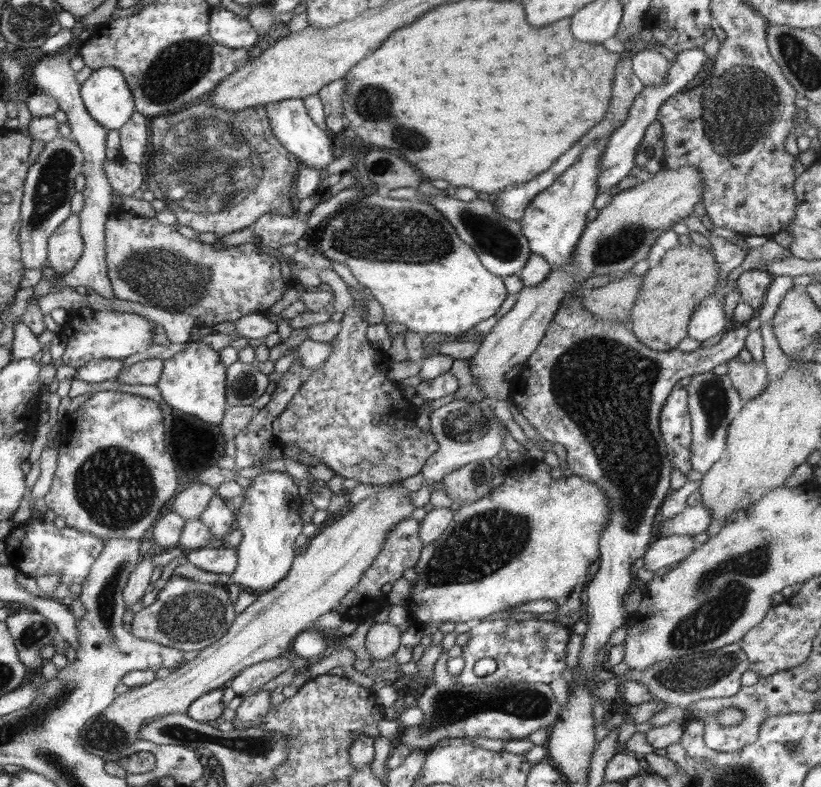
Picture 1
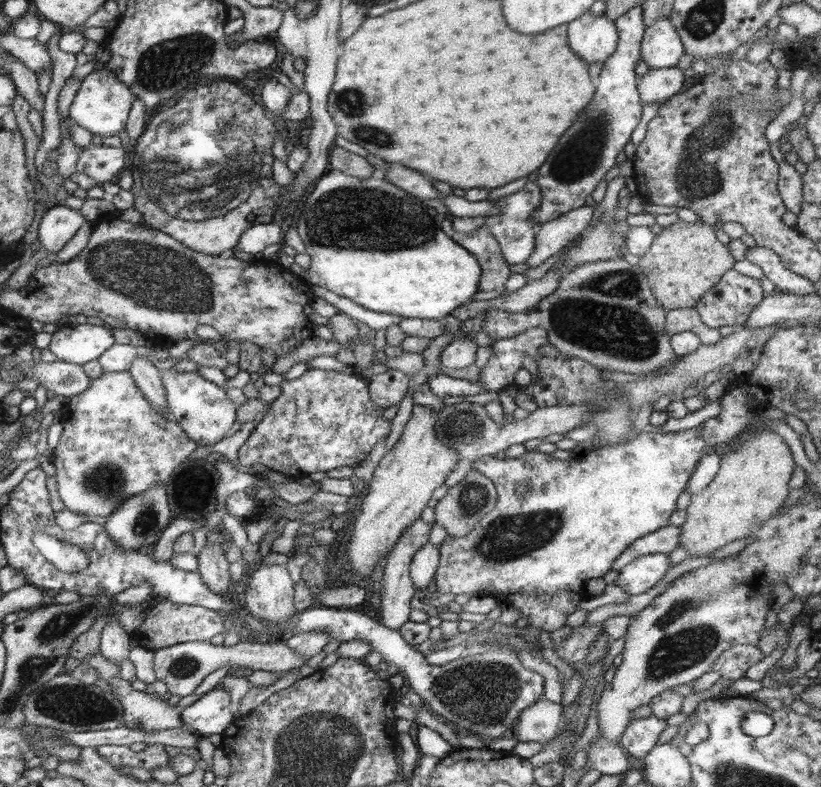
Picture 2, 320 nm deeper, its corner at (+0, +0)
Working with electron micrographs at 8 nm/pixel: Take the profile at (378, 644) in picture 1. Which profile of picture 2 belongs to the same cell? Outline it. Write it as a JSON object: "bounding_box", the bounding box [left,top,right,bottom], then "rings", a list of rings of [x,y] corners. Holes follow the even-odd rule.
{"bounding_box":[379,518,432,630],"rings":[[[420,518],[415,520],[408,528],[404,529],[401,536],[398,537],[397,543],[392,547],[392,552],[386,557],[386,567],[384,567],[384,573],[382,573],[382,594],[381,594],[381,608],[379,610],[381,619],[379,622],[390,628],[390,630],[400,630],[402,624],[406,624],[410,620],[410,614],[412,613],[411,600],[416,594],[416,587],[412,583],[410,576],[410,564],[422,545],[428,542],[429,534],[432,528],[432,524],[425,522]]]}

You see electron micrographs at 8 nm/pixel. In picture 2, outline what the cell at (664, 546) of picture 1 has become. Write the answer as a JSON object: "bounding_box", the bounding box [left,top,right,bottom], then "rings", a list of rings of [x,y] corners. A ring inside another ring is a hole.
{"bounding_box":[616,554,672,595],"rings":[[[648,554],[636,558],[618,572],[616,586],[628,595],[640,595],[648,592],[660,583],[672,567],[666,554]]]}

